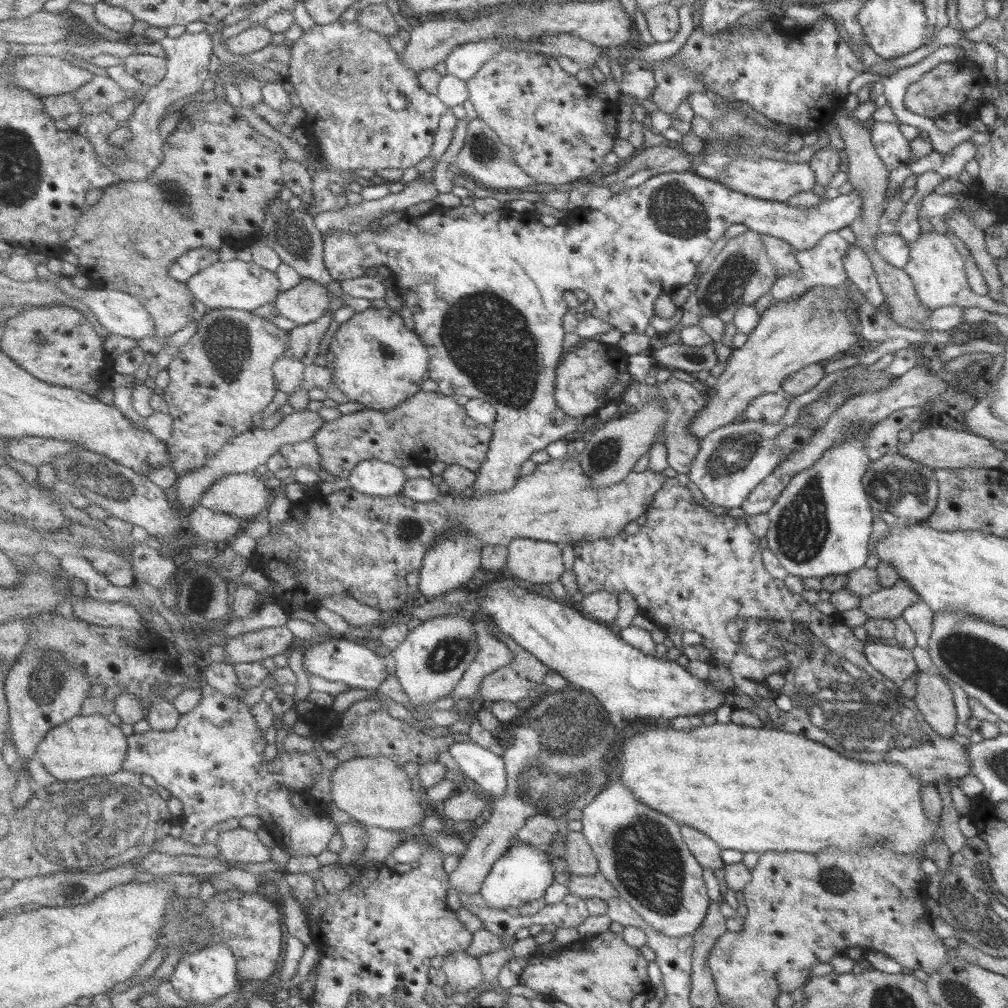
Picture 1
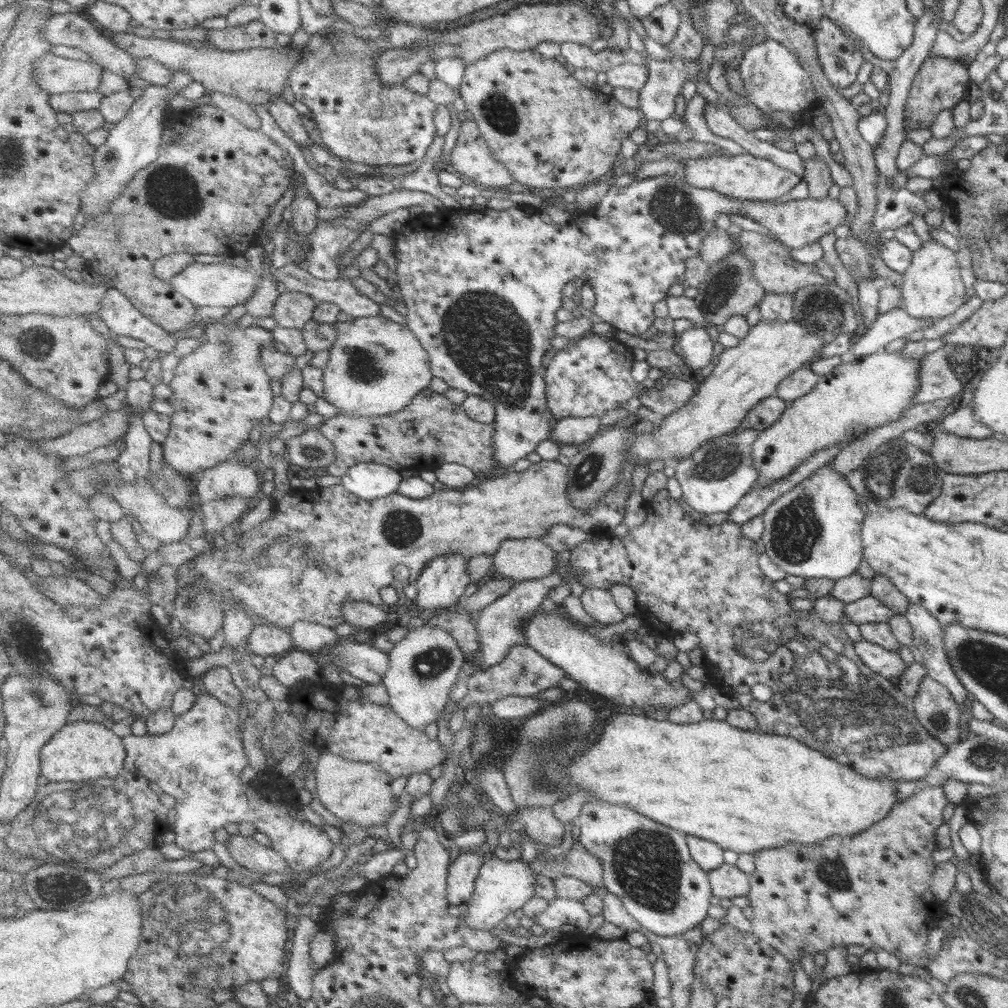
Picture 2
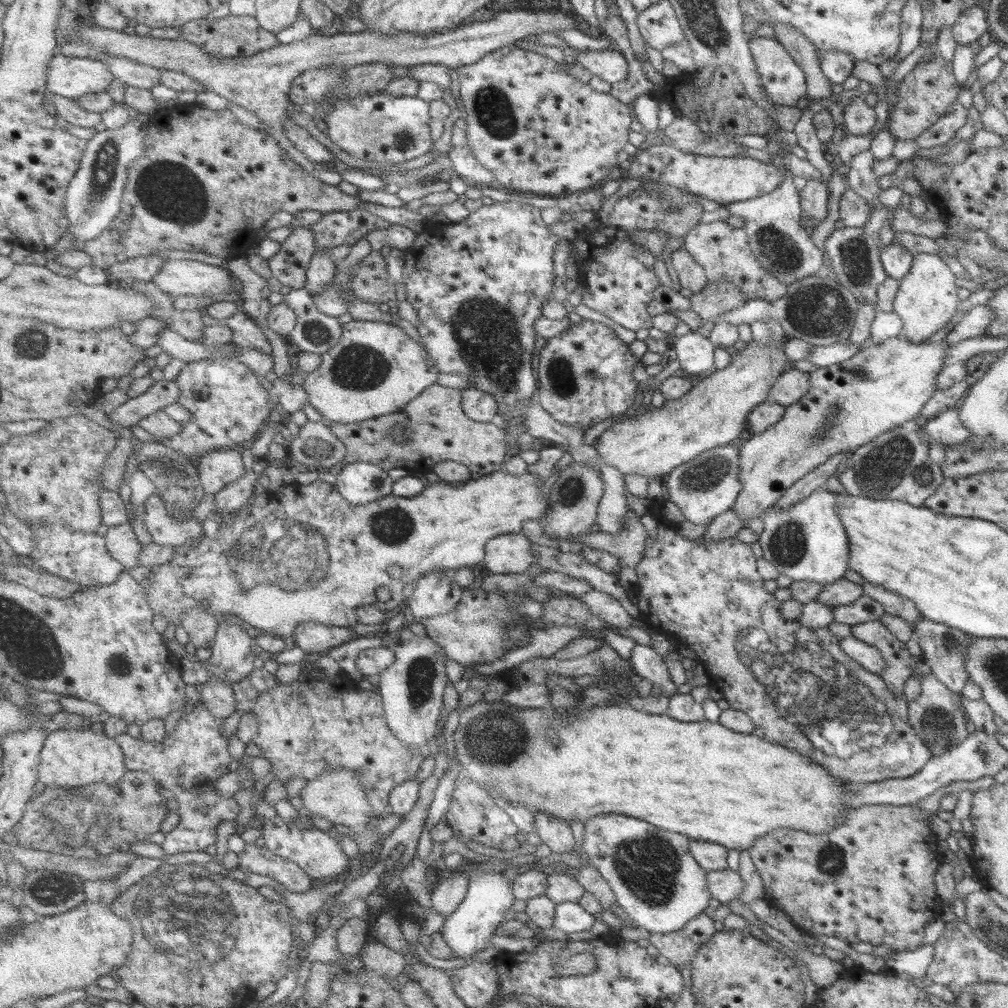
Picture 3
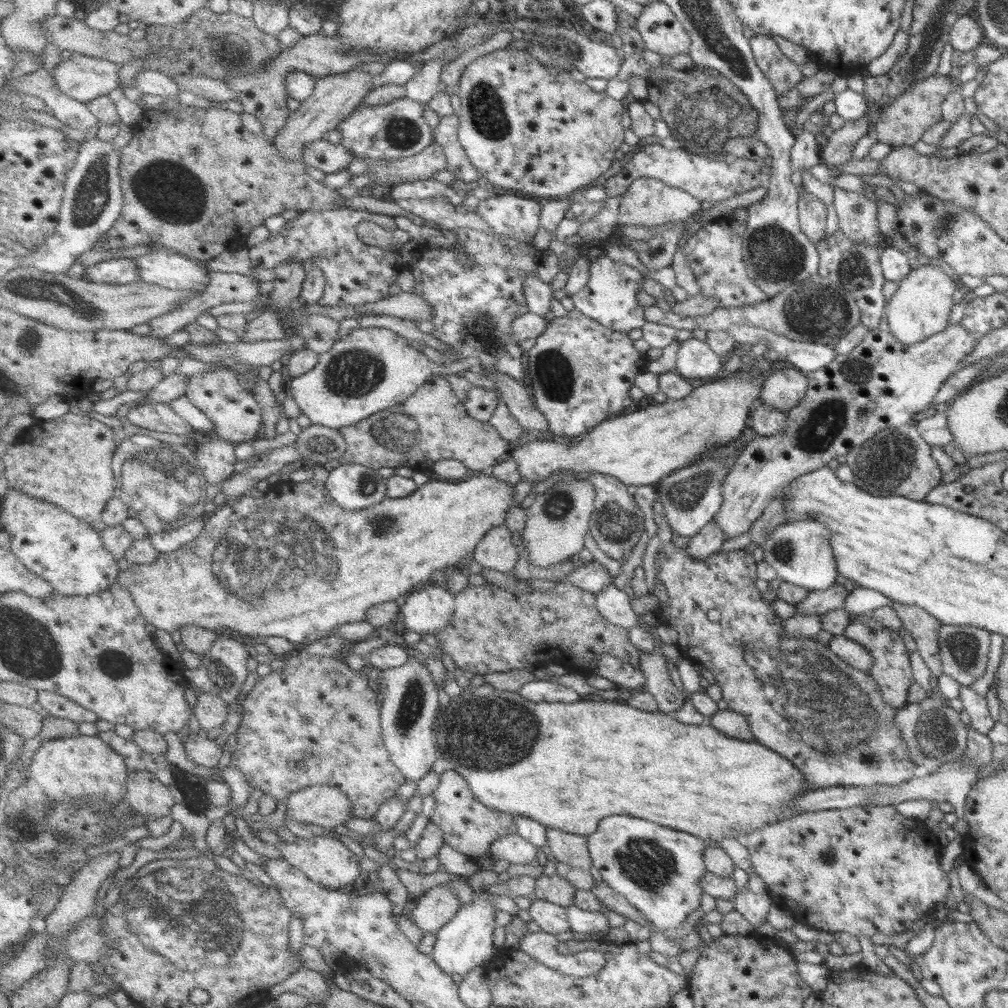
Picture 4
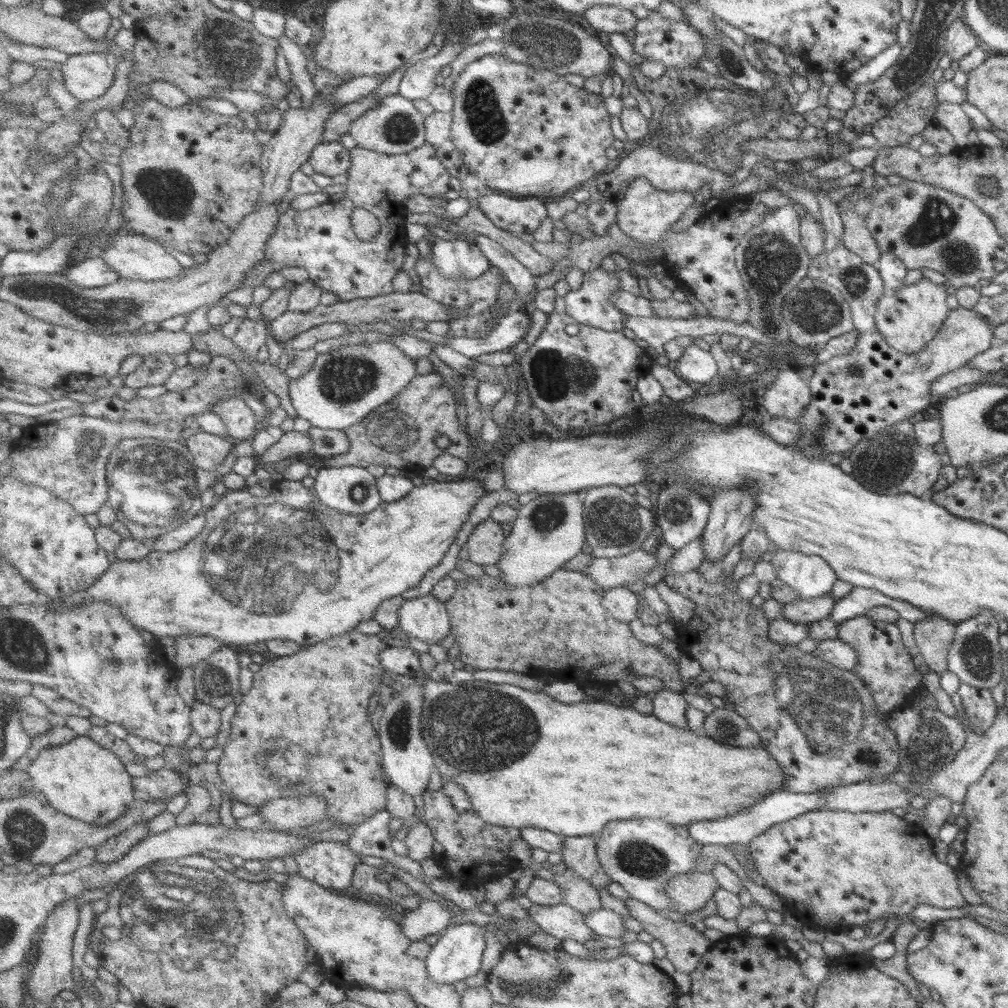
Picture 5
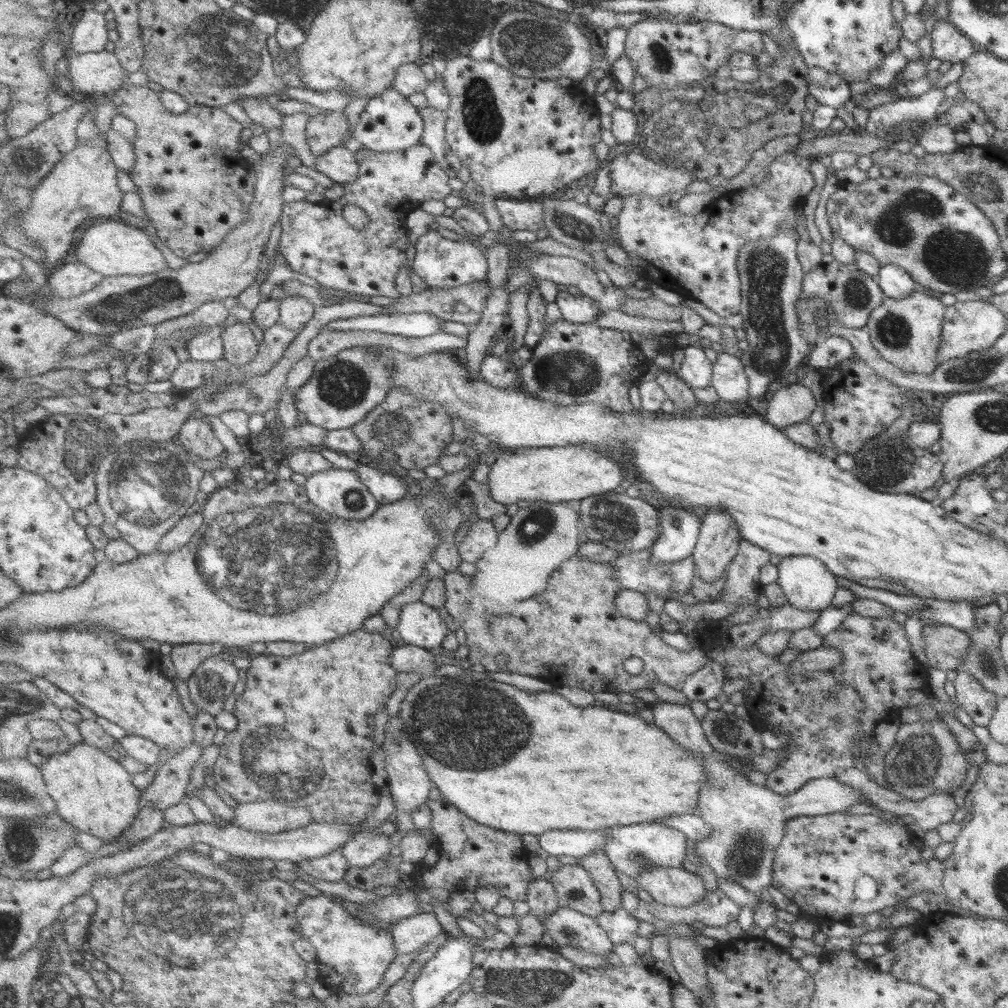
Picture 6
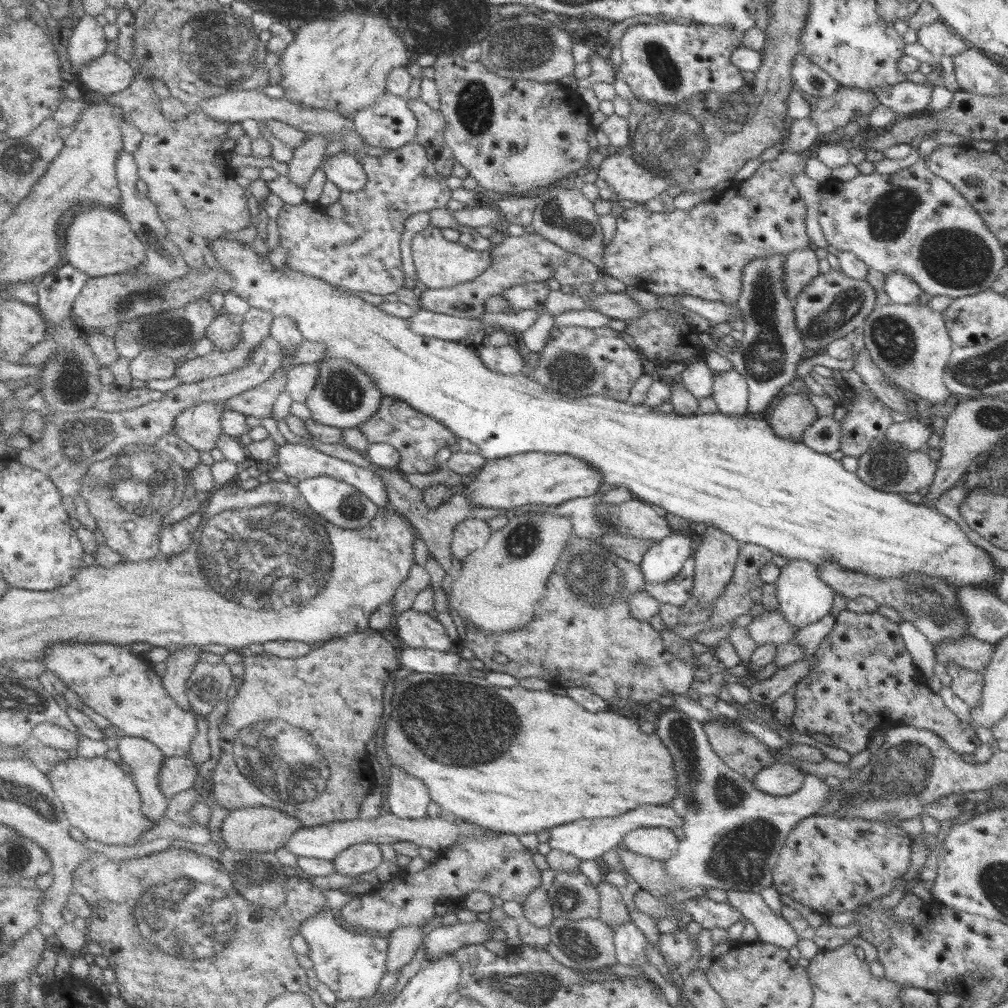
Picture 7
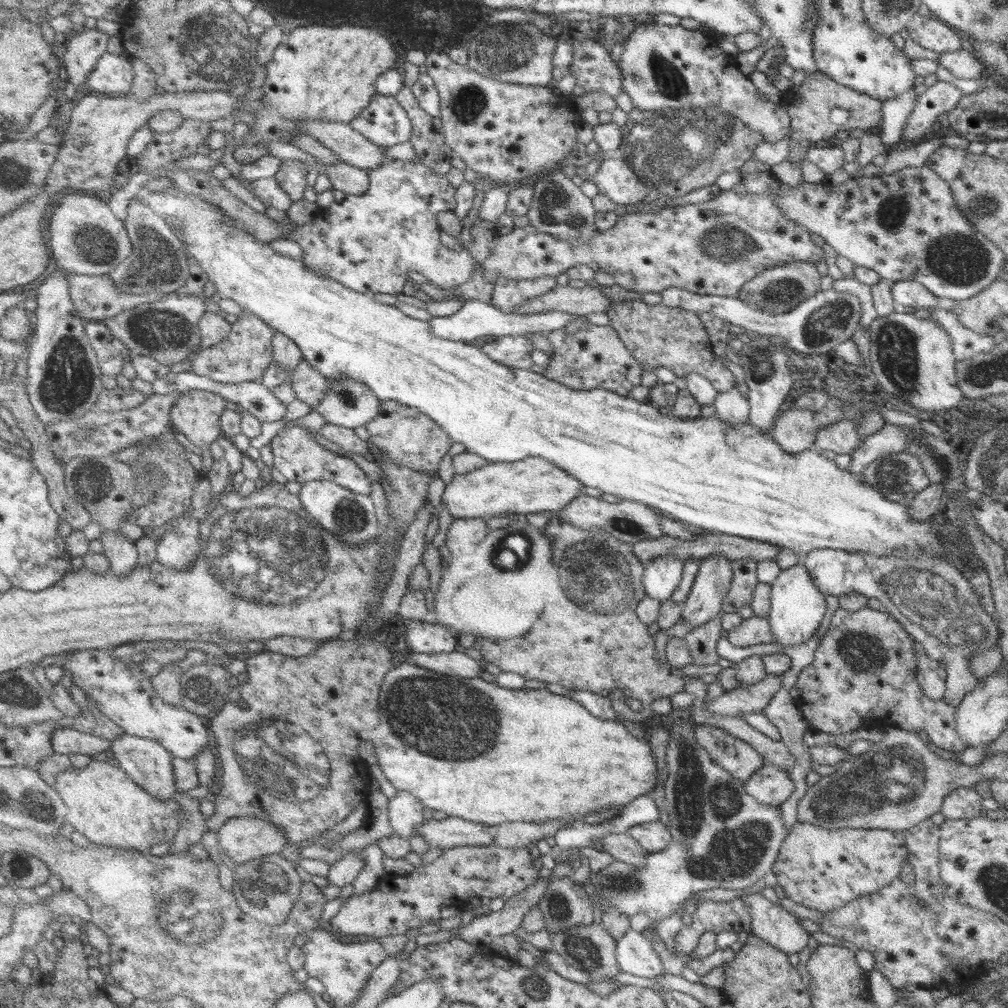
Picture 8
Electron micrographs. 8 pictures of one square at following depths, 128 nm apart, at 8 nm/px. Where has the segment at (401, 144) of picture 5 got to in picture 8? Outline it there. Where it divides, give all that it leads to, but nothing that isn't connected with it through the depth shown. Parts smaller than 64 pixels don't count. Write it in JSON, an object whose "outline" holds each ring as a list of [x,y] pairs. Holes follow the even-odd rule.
{"outline":[[[380,92],[372,105],[352,122],[352,128],[384,148],[411,141],[414,133],[414,124],[397,96]]]}

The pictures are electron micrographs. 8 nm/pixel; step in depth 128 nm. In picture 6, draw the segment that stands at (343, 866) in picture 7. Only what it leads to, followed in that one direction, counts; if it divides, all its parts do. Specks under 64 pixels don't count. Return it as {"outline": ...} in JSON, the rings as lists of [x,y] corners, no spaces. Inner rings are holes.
{"outline":[[[372,831],[356,833],[343,851],[349,858],[350,869],[354,867],[372,867],[386,854],[392,852],[393,845],[390,844],[388,835],[378,835]]]}

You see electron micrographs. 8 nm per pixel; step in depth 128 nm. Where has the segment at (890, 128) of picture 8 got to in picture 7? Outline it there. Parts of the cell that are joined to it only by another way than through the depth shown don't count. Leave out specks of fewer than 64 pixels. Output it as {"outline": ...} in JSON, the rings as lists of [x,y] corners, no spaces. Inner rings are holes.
{"outline":[[[906,80],[890,86],[876,87],[871,91],[882,105],[896,112],[897,119],[906,119],[925,113],[934,85],[936,83],[918,84]]]}

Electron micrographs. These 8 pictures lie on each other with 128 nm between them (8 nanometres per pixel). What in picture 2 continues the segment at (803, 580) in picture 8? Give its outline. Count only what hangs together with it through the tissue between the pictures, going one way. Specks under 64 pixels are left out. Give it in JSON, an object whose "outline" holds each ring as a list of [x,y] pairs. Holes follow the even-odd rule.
{"outline":[[[829,463],[766,508],[762,514],[765,529],[761,539],[770,560],[787,574],[836,582],[856,573],[862,564],[860,529],[865,514],[858,508],[859,496],[850,487],[846,475],[836,472]]]}

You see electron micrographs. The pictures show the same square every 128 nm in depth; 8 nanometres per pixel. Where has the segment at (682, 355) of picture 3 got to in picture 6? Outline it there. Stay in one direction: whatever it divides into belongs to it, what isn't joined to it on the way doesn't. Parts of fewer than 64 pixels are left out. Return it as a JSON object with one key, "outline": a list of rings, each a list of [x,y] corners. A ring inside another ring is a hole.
{"outline":[[[699,345],[686,348],[686,356],[679,375],[691,388],[710,387],[713,377],[713,363],[706,357]]]}

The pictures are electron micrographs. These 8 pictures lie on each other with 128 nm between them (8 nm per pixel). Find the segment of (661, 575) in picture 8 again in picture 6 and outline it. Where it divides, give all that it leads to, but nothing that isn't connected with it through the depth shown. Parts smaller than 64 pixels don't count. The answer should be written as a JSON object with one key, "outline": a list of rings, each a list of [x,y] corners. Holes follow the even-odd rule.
{"outline":[[[670,502],[662,507],[661,513],[663,533],[651,549],[653,558],[656,557],[663,565],[670,566],[695,553],[702,517],[700,512]]]}

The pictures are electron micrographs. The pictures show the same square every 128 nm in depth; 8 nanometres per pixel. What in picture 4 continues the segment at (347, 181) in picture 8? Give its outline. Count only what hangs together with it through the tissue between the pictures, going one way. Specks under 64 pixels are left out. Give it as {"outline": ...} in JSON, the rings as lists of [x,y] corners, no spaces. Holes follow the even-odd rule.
{"outline":[[[322,139],[308,144],[303,160],[308,166],[330,175],[348,169],[354,159],[354,154],[342,142],[332,144]]]}

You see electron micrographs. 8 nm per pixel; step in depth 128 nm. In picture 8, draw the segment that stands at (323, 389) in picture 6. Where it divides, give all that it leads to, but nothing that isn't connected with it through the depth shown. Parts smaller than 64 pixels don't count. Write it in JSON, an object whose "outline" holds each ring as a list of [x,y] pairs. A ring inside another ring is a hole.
{"outline":[[[342,377],[331,379],[332,388],[314,408],[328,423],[346,428],[360,428],[372,423],[381,414],[383,400],[364,382]]]}

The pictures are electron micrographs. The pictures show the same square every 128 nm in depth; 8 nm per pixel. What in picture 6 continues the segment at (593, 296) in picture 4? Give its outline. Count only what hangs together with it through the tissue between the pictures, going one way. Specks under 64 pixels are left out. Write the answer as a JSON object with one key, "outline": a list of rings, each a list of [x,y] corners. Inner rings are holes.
{"outline":[[[560,291],[556,301],[561,306],[565,319],[578,324],[592,324],[606,311],[604,306],[595,305],[591,296],[579,296],[569,291]]]}

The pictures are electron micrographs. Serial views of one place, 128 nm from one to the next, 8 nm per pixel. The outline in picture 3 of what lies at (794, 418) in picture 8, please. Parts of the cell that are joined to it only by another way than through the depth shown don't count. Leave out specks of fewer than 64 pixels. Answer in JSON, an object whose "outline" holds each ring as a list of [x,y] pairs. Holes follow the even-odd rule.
{"outline":[[[788,368],[775,380],[775,386],[771,389],[770,399],[783,407],[790,406],[802,399],[809,388],[809,376],[807,373],[795,368]]]}

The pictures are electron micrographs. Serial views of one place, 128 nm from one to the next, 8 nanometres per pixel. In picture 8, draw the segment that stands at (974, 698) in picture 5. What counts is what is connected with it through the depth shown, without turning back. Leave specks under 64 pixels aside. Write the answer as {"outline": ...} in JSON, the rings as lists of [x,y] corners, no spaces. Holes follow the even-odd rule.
{"outline":[[[817,548],[816,550],[811,550],[808,554],[804,554],[801,557],[800,563],[806,567],[806,570],[810,575],[810,580],[812,580],[812,584],[816,585],[818,592],[822,592],[823,595],[830,594],[840,597],[841,595],[856,592],[864,596],[866,599],[878,599],[884,606],[884,611],[889,613],[890,616],[898,621],[913,642],[918,642],[918,644],[922,646],[924,654],[929,656],[929,658],[933,660],[934,664],[940,660],[946,664],[945,669],[948,675],[945,679],[945,697],[942,699],[944,699],[949,705],[958,707],[962,702],[962,699],[969,692],[972,692],[979,683],[979,678],[974,676],[974,674],[970,671],[970,660],[972,660],[974,656],[978,656],[978,654],[984,654],[984,652],[986,652],[986,650],[990,650],[990,648],[1000,648],[1000,645],[998,645],[998,640],[1000,640],[1000,628],[998,627],[998,624],[996,624],[996,621],[994,621],[994,619],[986,613],[986,609],[980,605],[980,597],[974,593],[974,589],[972,589],[972,585],[970,585],[968,576],[964,575],[959,569],[956,569],[956,567],[950,565],[950,563],[945,561],[944,558],[935,556],[935,554],[927,550],[927,548],[917,548],[917,550],[893,548],[893,552],[891,552],[891,554],[887,554],[887,556],[878,556],[876,554],[870,554],[869,552],[844,552],[843,550],[834,550],[832,548]]]}

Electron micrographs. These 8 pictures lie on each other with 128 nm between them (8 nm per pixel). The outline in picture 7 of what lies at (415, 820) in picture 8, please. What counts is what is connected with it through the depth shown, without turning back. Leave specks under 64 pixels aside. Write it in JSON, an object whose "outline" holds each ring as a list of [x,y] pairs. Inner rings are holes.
{"outline":[[[398,765],[391,766],[391,788],[386,810],[403,819],[427,818],[433,800],[429,786],[411,772]]]}

